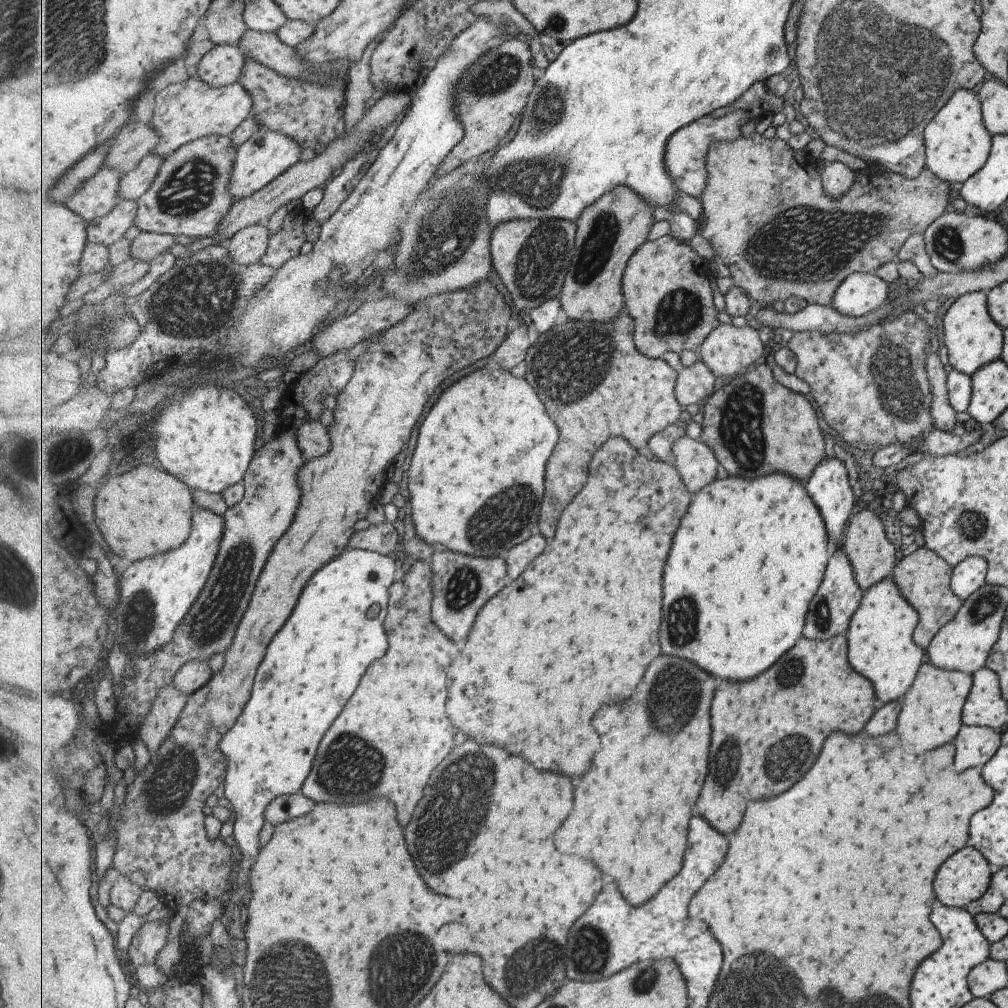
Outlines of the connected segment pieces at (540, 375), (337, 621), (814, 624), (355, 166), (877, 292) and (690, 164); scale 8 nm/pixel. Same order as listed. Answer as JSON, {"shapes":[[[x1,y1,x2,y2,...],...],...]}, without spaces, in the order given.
{"shapes":[[[621,312,615,322,605,324,564,316,547,334,541,334,529,348,525,360,527,380,531,380,535,388,539,388,539,396,543,396,543,402,559,428,559,444,555,446,554,454,551,455,541,514,541,532,545,538,555,536,561,512,585,486,581,482,589,478,594,454,610,438,623,436,636,449,643,450,649,447,655,434,675,424,683,414,682,404,677,400,676,394,679,372,673,370,663,358,651,358,639,352,634,341,635,330,636,322,629,312]],[[346,549,341,556,331,560,327,568,321,568,311,584,303,590,303,596,287,620,287,628,273,639,267,660,259,668,259,680,255,682,255,692,239,716,235,728,227,732,221,748,229,758,229,770,226,772,224,793,235,812,234,839,242,853,239,872,234,883,234,890,241,890,249,881,253,867,257,862,261,844,259,834,265,822,265,810,271,801,285,794,297,794,319,752,319,744,333,722,343,712,349,698,355,694,367,668,383,658,389,652,389,640,385,630,388,616,389,590,399,578,399,560,395,555,382,555,366,550]],[[842,547,837,548,824,570,817,592,813,594,813,598,809,602,807,618,805,618,805,626,803,626,803,636,809,640,829,640,837,634,845,634,851,614,859,606,861,595,862,590,859,588,858,582,855,581,850,558,847,557]],[[359,153,355,159,351,159,343,166,343,171,331,179,325,187,321,202,313,209,313,214,324,225,339,210,339,206,349,198,353,190,353,180,361,172,361,168,367,164,369,154]],[[855,273,839,284,829,305,841,316,852,318,878,309,889,296,889,283,874,273]],[[758,82,746,92,745,97,734,102,729,108,716,116,699,119,681,131,675,132,667,144,667,170,674,176,678,188,685,190,687,194,701,199,706,192,707,182,710,180,709,169,706,167,707,156,711,150,711,144,719,142,732,142,741,137,741,128,749,122,763,120,769,113,780,112,783,99,773,94,767,88,766,82]]]}

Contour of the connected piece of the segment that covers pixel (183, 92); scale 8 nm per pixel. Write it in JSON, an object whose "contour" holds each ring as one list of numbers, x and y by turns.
{"contour":[[198,76,189,77,180,83,171,83,155,95,152,119,149,124,159,132,161,140,153,154,165,158,188,142,208,136,229,137,239,124,243,124,252,115,254,96,247,92,241,81,231,86,213,88]]}

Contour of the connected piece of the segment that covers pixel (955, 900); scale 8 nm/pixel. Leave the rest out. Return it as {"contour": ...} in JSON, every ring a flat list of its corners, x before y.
{"contour":[[975,848,949,856,935,874,933,892,945,906,966,906,987,890,993,868]]}

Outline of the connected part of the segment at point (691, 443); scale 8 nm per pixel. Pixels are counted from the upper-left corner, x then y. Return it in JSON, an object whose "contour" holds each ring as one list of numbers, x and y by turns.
{"contour":[[687,436,679,438,673,444,673,464,679,469,683,481,691,494,703,490,722,474,722,470,720,473,720,462,717,460,715,451,701,438,691,439]]}

